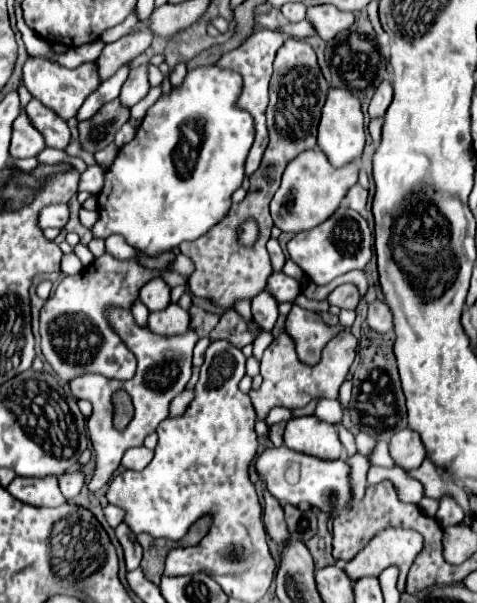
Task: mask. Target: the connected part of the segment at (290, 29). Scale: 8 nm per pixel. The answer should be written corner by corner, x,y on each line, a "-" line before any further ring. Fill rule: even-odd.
303,20
303,22
299,22
299,24
287,24
281,32
287,34
287,36
297,36
297,38
315,36
315,28
313,28
311,22
307,22
307,20

